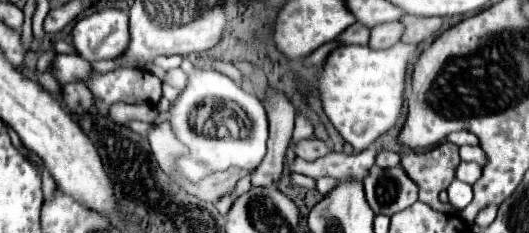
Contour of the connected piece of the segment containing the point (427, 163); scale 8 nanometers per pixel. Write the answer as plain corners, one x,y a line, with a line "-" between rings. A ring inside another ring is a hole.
442,142
428,152
410,152
402,156
404,170
420,188
418,200
446,214
454,214
456,208
452,204
442,204
438,200
438,194
450,186
458,164
458,146
450,142

